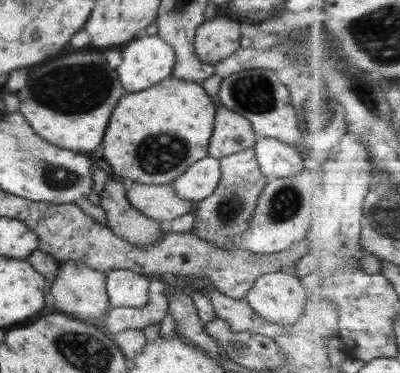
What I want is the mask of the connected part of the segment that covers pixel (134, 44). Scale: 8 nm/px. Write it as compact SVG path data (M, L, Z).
M157 34L132 40L121 55L121 65L115 71L128 92L146 90L173 74L175 52Z

